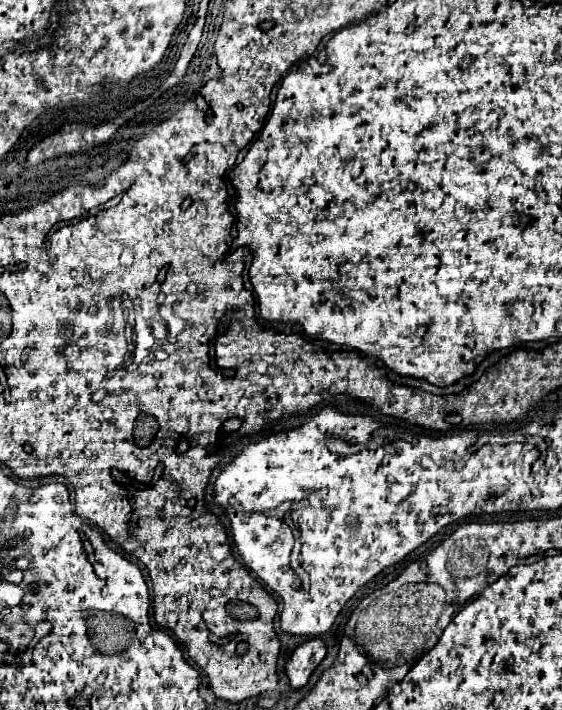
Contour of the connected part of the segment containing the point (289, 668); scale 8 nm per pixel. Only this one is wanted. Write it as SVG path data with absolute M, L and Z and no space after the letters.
M309 639L301 647L297 647L285 665L291 689L301 689L309 681L319 661L323 661L323 657L325 657L325 645L321 639Z

